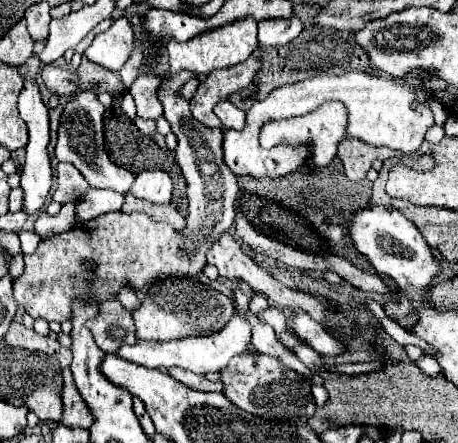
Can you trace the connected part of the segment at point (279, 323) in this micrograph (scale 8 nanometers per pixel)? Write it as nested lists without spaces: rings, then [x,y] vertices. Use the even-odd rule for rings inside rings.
[[[268,308],[264,314],[262,314],[262,320],[266,324],[270,324],[276,332],[282,330],[286,326],[286,320],[284,320],[284,314],[278,310],[278,308]]]

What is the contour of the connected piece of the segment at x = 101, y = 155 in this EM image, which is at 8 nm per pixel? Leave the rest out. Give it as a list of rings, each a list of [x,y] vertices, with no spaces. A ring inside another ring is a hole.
[[[90,90],[78,92],[64,106],[64,114],[62,114],[60,130],[58,130],[56,158],[60,162],[74,164],[92,188],[110,188],[114,192],[126,194],[136,176],[134,172],[128,172],[126,168],[112,162],[112,158],[106,150],[106,138],[104,138],[104,106],[96,98],[96,94]]]

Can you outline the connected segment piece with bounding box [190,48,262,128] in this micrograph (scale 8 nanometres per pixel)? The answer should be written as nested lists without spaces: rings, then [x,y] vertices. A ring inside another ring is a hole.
[[[256,48],[256,52],[246,62],[242,62],[234,68],[224,68],[224,70],[212,72],[210,76],[204,78],[204,82],[196,90],[196,96],[190,102],[192,114],[196,118],[200,118],[202,124],[206,124],[210,128],[220,128],[222,126],[220,120],[216,118],[216,114],[212,112],[212,108],[214,108],[216,102],[228,100],[234,92],[252,84],[256,72],[262,66],[260,50],[262,48]]]

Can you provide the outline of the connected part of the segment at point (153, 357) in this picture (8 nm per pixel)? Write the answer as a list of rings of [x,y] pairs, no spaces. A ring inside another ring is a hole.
[[[234,316],[226,328],[212,336],[188,336],[180,340],[170,340],[170,342],[142,342],[138,340],[134,346],[122,346],[116,356],[146,366],[146,368],[158,368],[158,370],[168,370],[172,366],[180,366],[184,370],[190,370],[194,374],[208,374],[208,372],[220,372],[232,356],[244,354],[248,344],[250,344],[250,322],[246,318]]]

